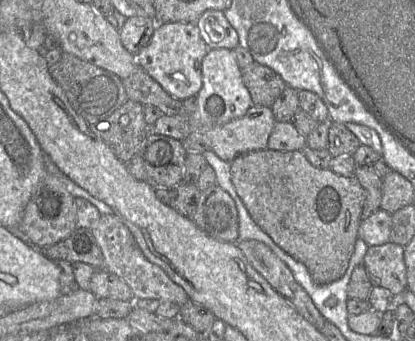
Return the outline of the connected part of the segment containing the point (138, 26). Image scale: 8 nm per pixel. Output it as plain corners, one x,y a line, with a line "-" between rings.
133,16
128,18
119,31
123,47
133,56
145,47
155,30
157,23
154,19

